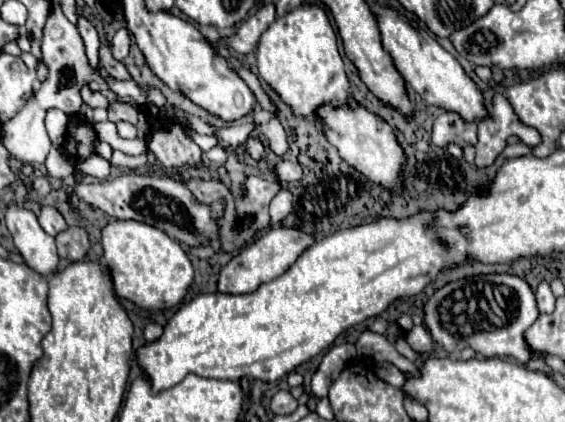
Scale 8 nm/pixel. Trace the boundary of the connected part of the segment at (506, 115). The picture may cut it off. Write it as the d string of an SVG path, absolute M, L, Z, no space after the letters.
M496 94L490 106L490 118L478 124L478 144L476 144L476 160L478 168L488 168L496 162L500 152L506 148L506 138L516 134L526 144L538 144L538 132L530 126L524 126L514 114L510 102L504 94Z

